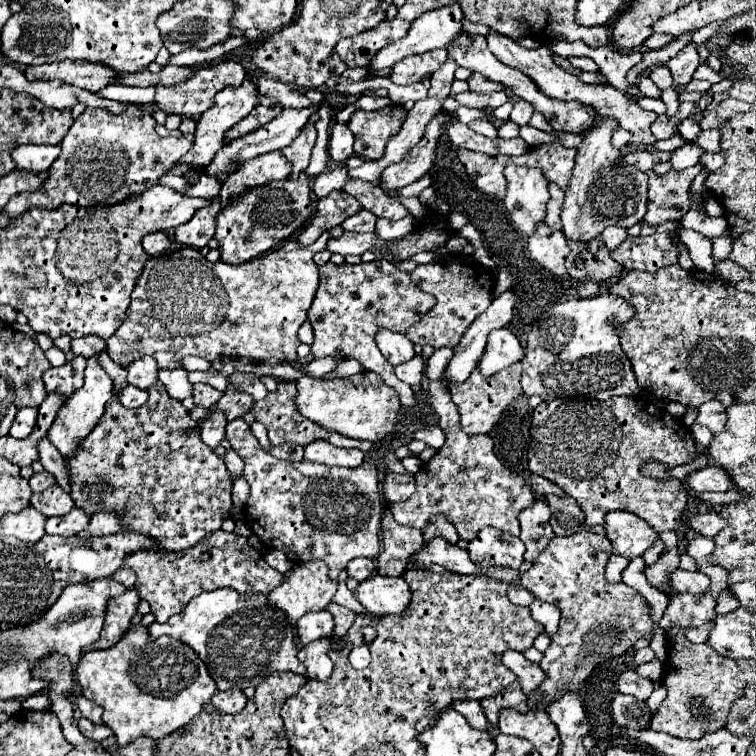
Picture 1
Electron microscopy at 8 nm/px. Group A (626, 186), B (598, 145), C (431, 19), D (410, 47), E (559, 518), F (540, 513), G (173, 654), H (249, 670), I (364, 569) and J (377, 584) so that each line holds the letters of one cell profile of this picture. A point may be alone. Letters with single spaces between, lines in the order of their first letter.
A B
C D
E
F
G
H
I
J

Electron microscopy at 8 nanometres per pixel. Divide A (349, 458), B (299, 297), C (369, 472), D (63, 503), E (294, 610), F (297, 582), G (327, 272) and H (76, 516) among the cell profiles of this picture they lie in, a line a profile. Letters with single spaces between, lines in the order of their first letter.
A
B
C
D
E F
G
H

